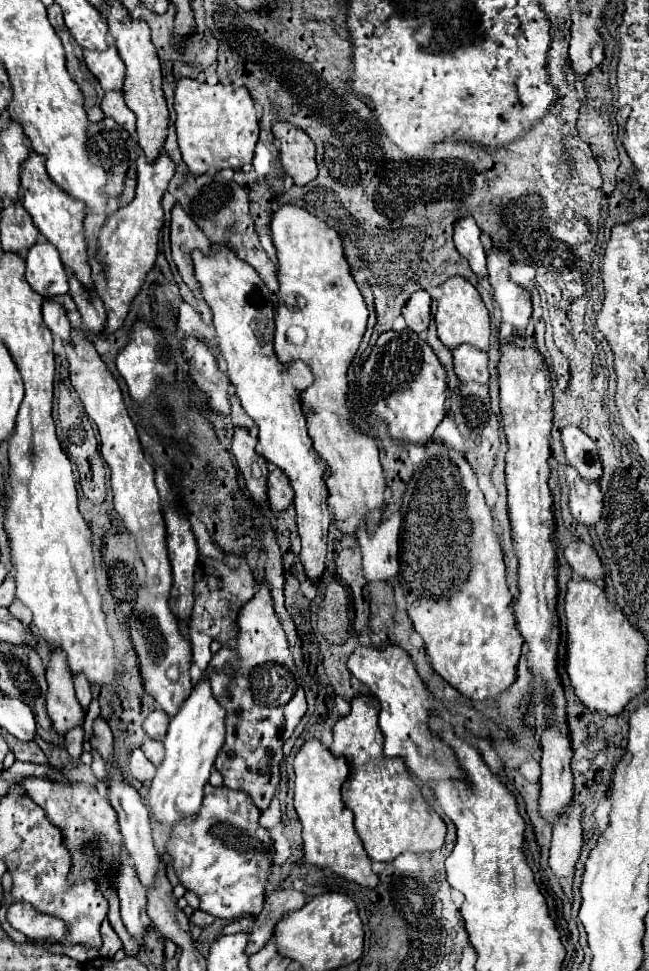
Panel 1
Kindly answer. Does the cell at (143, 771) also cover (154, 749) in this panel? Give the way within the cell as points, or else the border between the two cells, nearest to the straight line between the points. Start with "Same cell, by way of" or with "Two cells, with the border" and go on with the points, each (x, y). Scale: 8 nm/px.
Two cells, with the border (141, 747), (142, 751), (144, 751), (144, 753), (146, 754), (146, 757), (155, 766), (157, 766)

